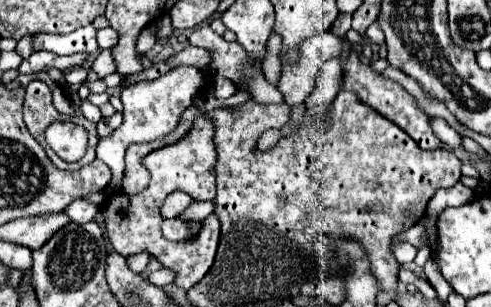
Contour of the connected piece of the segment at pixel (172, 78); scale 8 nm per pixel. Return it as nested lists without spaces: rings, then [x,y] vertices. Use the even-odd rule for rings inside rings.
[[[178,65],[154,81],[142,81],[142,83],[134,83],[134,85],[122,89],[120,101],[124,103],[124,123],[118,127],[118,131],[112,135],[112,139],[100,139],[98,147],[96,147],[96,157],[102,159],[114,171],[114,179],[110,183],[112,191],[120,191],[120,187],[122,187],[126,147],[130,143],[154,141],[154,139],[174,131],[180,115],[192,105],[194,97],[210,87],[210,79],[212,79],[210,73],[204,73],[196,67]]]

